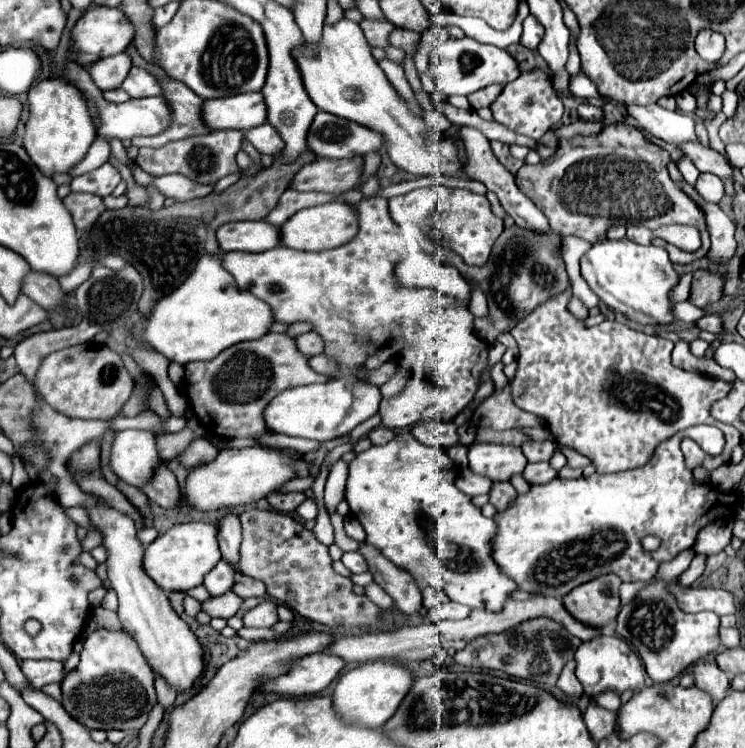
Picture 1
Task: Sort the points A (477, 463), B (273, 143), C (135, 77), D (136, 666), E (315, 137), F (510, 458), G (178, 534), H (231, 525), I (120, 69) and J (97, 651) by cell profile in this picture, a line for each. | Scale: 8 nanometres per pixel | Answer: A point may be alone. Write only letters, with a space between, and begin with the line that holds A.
A F
B
C
D J
E
G
H
I

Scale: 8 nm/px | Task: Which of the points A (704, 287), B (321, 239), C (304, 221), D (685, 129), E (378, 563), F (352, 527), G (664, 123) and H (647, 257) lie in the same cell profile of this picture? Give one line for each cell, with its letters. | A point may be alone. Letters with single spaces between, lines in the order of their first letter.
A
B C
D G
E
F
H

